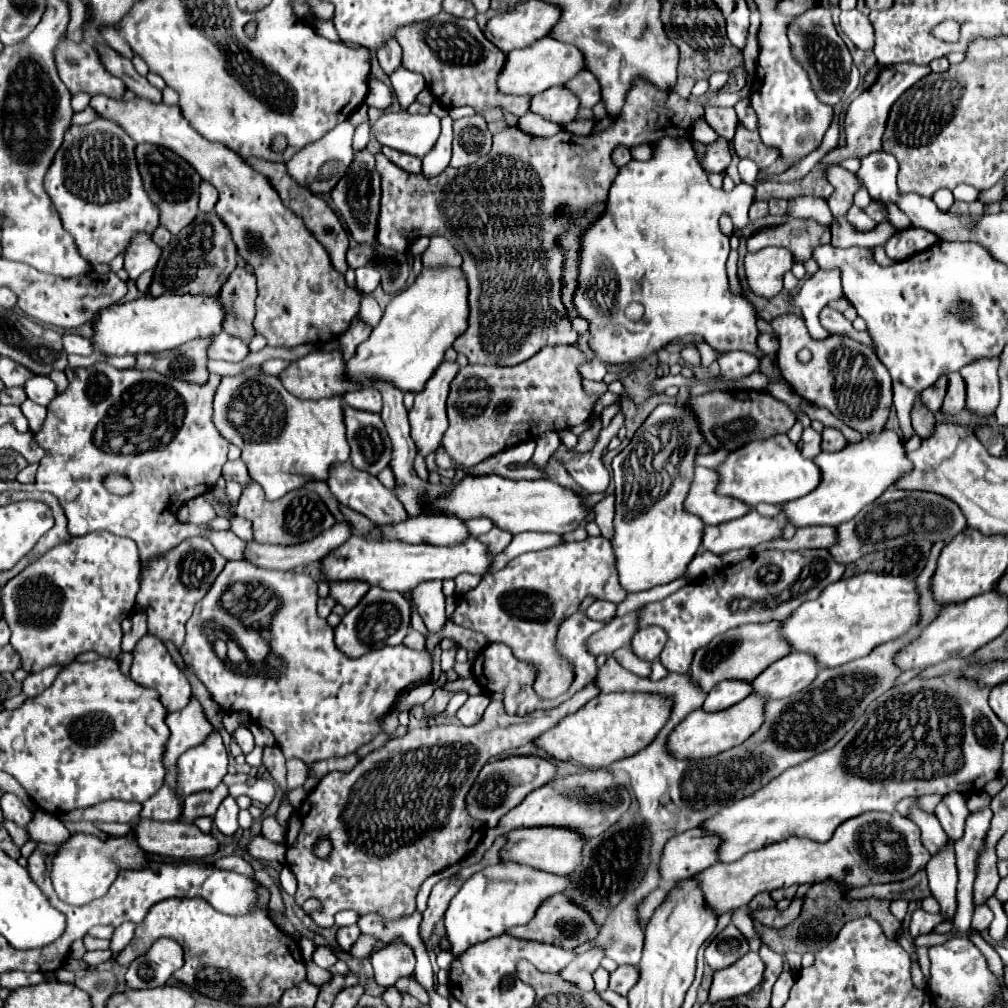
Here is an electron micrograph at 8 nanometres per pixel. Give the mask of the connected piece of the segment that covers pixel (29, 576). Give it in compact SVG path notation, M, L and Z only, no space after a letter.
M92 532L86 536L70 538L64 544L48 550L40 560L28 564L18 576L14 576L2 588L4 620L12 630L10 644L22 656L22 668L26 672L40 672L52 664L68 664L78 654L94 650L100 656L116 658L120 654L122 620L130 616L136 594L140 588L140 556L132 540L120 538L108 532Z

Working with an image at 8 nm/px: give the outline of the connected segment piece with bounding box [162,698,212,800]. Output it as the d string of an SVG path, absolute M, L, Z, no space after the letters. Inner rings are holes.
M194 698L184 710L168 714L166 724L170 728L170 738L168 738L164 756L162 756L162 762L166 768L164 784L184 800L184 794L180 794L180 788L176 782L176 778L178 778L176 762L178 762L180 754L184 754L188 748L204 742L204 738L212 732L212 724L206 720L202 706Z

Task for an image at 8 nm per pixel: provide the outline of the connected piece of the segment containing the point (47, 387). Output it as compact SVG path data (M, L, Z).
M32 376L24 384L24 390L32 402L42 406L48 406L48 402L56 396L56 384L48 376Z

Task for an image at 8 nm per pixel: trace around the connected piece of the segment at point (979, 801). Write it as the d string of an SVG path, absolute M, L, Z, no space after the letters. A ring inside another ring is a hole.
M978 792L978 794L972 794L968 798L968 810L970 812L978 812L982 808L986 808L990 804L990 796L986 792Z

